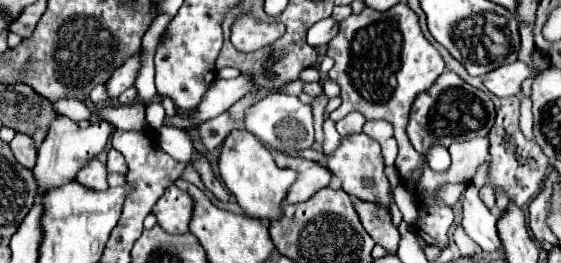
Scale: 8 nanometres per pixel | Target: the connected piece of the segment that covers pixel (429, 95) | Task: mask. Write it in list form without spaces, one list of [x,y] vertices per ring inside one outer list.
[[[445,70],[435,84],[419,94],[411,106],[409,126],[407,134],[413,144],[413,148],[419,154],[427,154],[427,148],[431,144],[443,144],[451,146],[455,140],[471,140],[473,136],[487,136],[495,120],[495,108],[489,96],[483,90],[473,88],[471,84],[463,82],[455,72]]]

